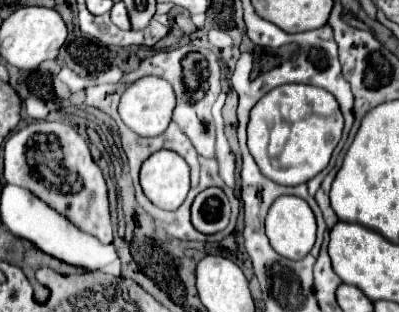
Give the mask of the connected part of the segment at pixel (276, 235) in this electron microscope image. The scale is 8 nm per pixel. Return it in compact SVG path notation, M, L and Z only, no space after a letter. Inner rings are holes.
M299 196L277 198L269 208L265 228L271 246L289 260L305 258L315 244L317 222L309 204Z

